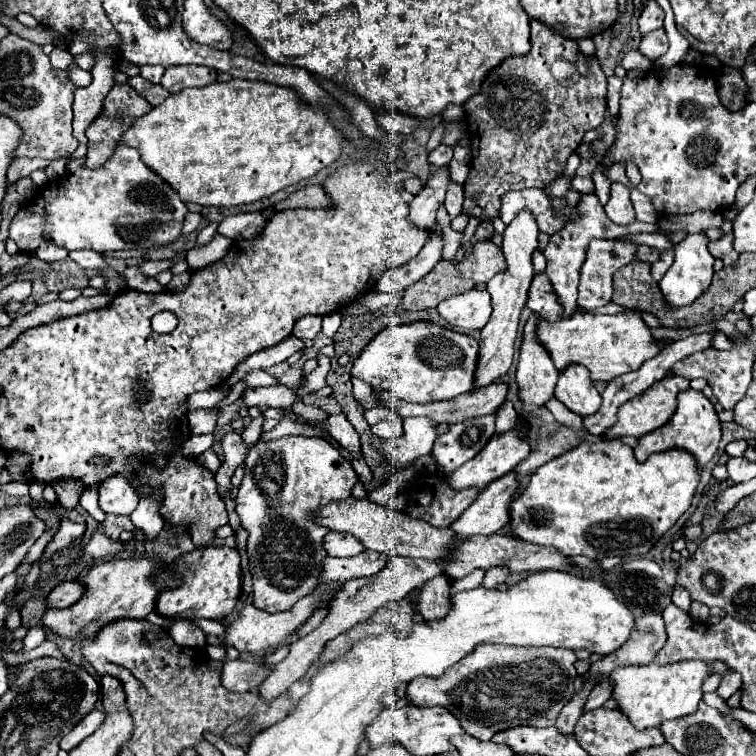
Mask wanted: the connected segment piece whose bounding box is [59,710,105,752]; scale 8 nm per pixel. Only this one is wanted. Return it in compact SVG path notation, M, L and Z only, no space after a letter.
M99 710L89 712L89 714L59 742L59 748L65 750L65 752L69 752L71 748L75 748L83 738L87 738L89 734L93 734L93 732L97 730L97 726L103 722L103 716L105 716L105 712L99 712Z

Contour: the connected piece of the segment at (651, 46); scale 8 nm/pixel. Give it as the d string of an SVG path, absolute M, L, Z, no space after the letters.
M663 28L651 32L651 34L645 34L643 40L641 40L641 46L639 46L639 52L643 56L647 56L649 60L657 60L659 56L663 56L669 48L669 42L667 42L667 34Z

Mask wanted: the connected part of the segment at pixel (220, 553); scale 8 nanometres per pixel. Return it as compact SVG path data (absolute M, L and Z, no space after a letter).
M207 546L197 548L191 554L179 558L171 572L181 576L183 584L175 590L165 590L157 598L157 612L165 618L179 620L221 620L233 612L239 596L241 596L241 556L235 548L227 546Z

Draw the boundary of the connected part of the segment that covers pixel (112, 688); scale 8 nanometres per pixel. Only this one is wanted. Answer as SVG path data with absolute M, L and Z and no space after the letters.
M105 674L101 678L101 694L103 694L103 704L105 710L115 708L115 704L123 704L125 702L125 692L123 692L123 684L115 678Z

